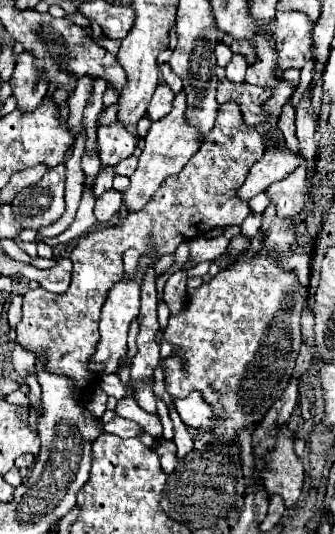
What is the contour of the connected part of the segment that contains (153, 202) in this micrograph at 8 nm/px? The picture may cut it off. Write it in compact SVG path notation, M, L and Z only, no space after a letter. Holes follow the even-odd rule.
M234 102L222 104L218 108L216 124L204 138L198 154L194 154L176 176L166 178L142 210L128 214L122 224L118 222L116 226L94 230L78 240L70 254L74 268L66 292L50 294L44 288L36 288L24 294L16 342L36 358L44 356L46 372L68 376L74 384L74 394L84 402L102 380L102 374L90 372L88 364L96 354L96 344L100 340L98 320L102 302L106 300L110 286L124 276L124 250L136 248L140 254L156 250L158 256L174 254L180 242L204 236L212 228L240 226L250 208L246 200L236 196L236 188L242 184L242 178L246 178L246 170L264 156L264 148L264 136L254 126L242 122L240 108ZM150 238L154 238L154 242L150 242Z

